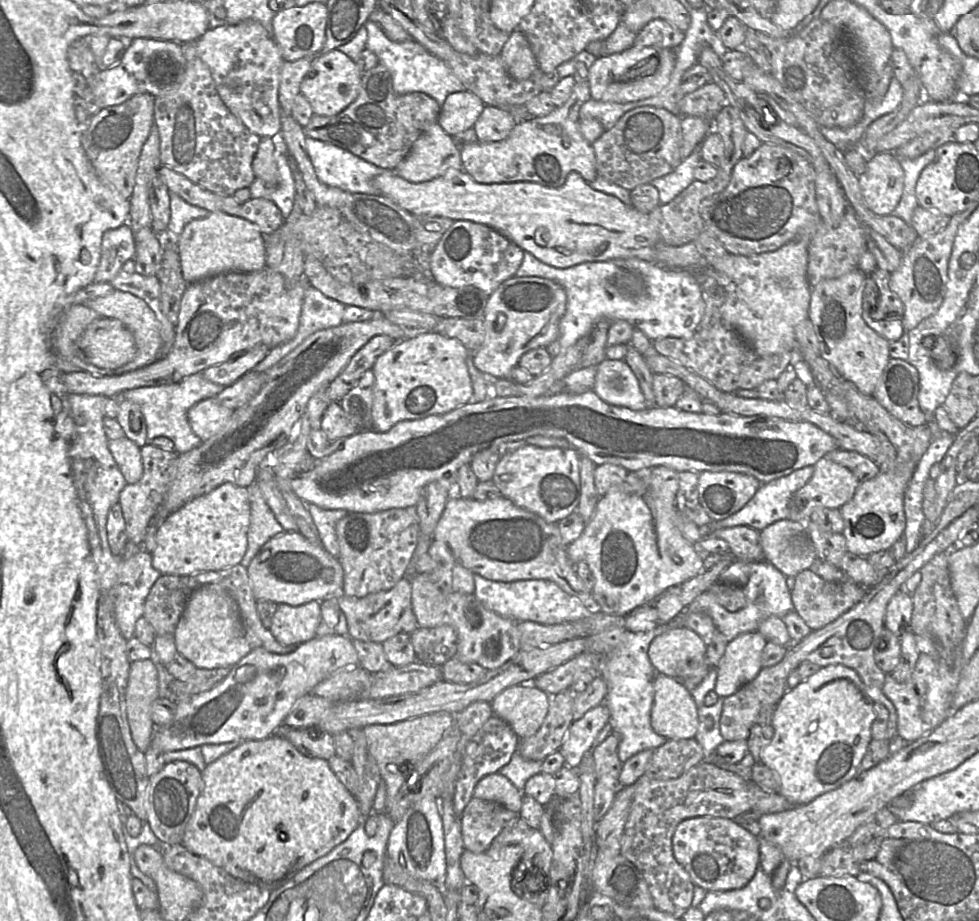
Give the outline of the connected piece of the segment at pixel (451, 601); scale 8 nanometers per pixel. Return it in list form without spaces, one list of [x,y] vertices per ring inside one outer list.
[[[416,574],[411,578],[412,608],[418,627],[434,628],[452,626],[457,633],[455,658],[466,663],[476,663],[487,671],[497,669],[513,658],[520,650],[517,622],[486,609],[474,594],[459,592],[445,594],[431,580]]]

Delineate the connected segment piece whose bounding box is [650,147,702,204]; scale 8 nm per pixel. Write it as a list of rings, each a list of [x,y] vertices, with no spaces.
[[[698,147],[674,171],[652,180],[650,184],[658,189],[660,204],[670,203],[695,180],[694,170],[701,160]]]

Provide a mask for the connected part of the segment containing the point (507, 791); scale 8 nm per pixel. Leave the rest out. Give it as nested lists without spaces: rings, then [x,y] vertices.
[[[493,773],[476,784],[473,798],[495,802],[519,814],[523,795],[506,777]]]

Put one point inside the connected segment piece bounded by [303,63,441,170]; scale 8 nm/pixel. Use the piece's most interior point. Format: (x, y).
(380, 126)

